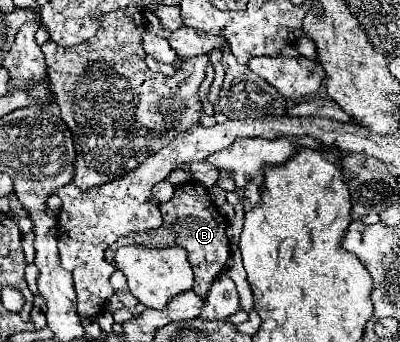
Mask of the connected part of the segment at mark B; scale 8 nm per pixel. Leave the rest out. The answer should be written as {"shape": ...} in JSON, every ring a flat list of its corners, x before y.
{"shape":[[195,181,177,185,173,199,167,203,159,203,159,211,163,215,163,225,149,231,149,247,153,249,163,249,173,245,185,247,187,259,195,273,193,291,197,291,197,295,205,299,211,283,215,281,215,277,229,259,229,241,225,237,227,219,217,211,215,203,209,197,209,191]]}

